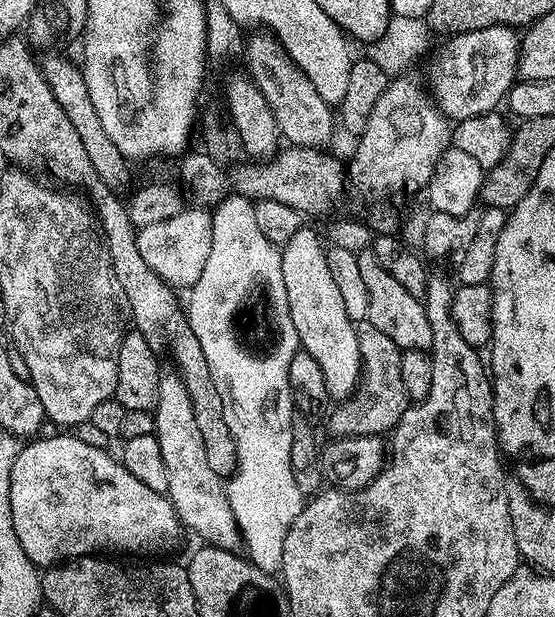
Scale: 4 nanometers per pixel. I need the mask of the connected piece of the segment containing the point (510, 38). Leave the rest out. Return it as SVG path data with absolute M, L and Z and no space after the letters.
M490 25L486 29L474 29L461 35L453 35L445 42L448 44L433 57L432 64L428 67L428 75L432 78L430 94L449 120L459 121L484 115L487 111L497 110L507 100L508 90L518 79L521 40L517 28Z

